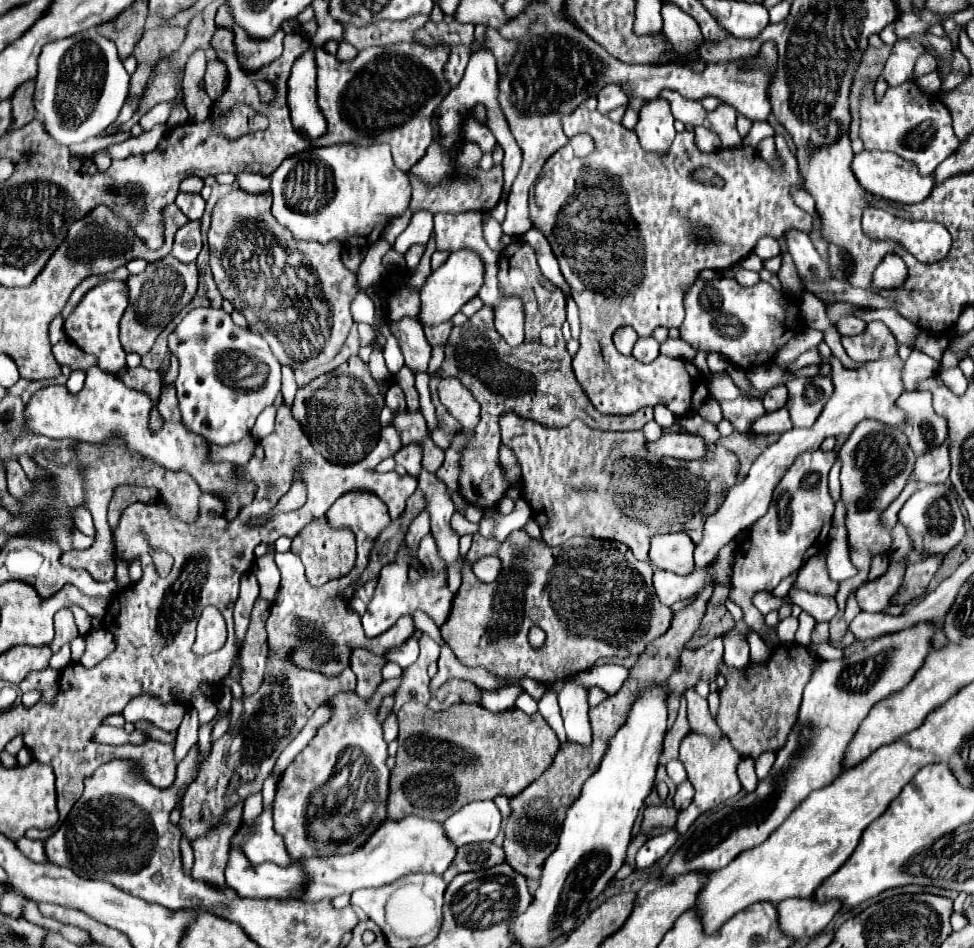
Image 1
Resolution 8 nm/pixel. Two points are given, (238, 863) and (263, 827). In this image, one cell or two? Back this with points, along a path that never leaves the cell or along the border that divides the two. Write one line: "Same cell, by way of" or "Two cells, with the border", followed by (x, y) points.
Two cells, with the border (239, 848), (244, 851), (249, 861), (255, 865), (271, 862), (276, 863), (279, 867), (288, 867), (292, 862)

